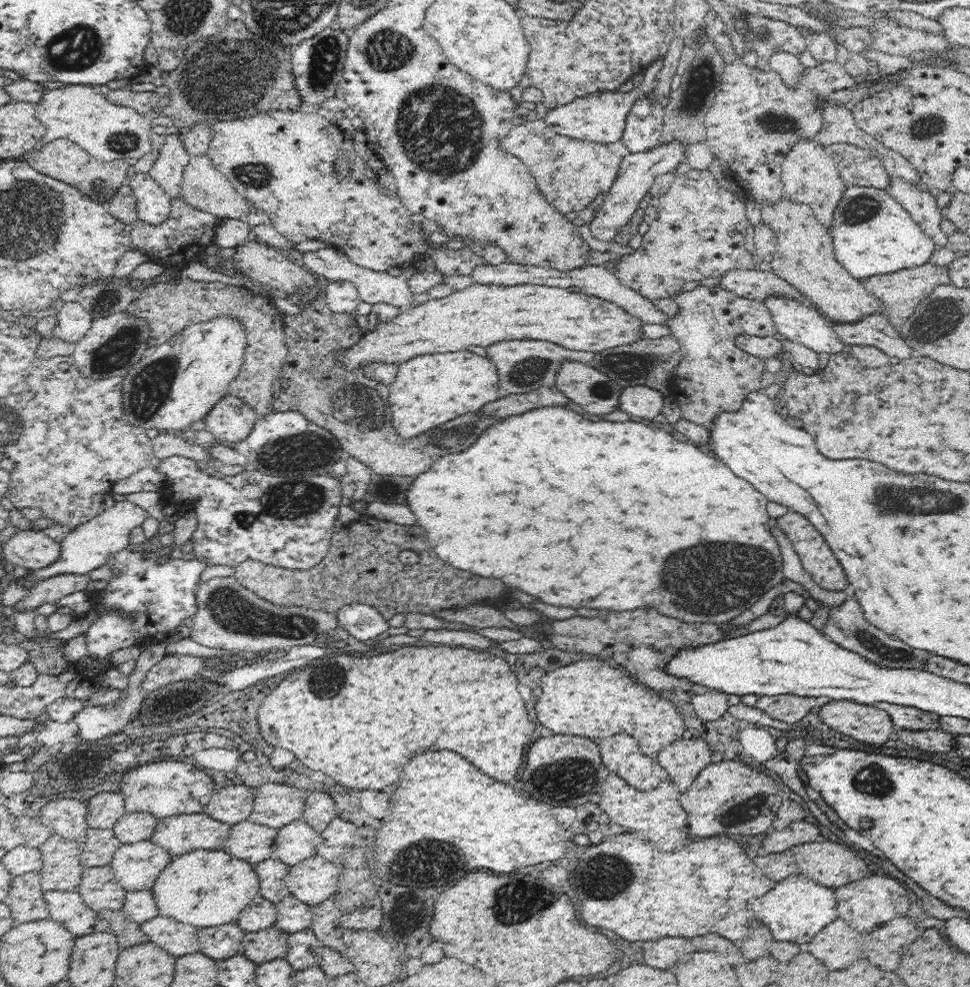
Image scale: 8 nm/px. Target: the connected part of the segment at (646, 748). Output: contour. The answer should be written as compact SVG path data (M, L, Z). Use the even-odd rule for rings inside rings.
M582 660L542 676L542 696L534 704L538 722L554 734L574 734L606 738L626 732L638 740L640 753L656 758L658 752L678 740L685 730L684 720L675 704L656 696L652 689L636 684L620 670L604 662Z

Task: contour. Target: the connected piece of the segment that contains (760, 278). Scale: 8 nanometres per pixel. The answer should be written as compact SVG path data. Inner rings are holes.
M734 268L724 272L715 286L752 300L762 301L766 296L779 294L808 303L808 300L800 295L800 291L778 277L774 270L760 271L756 268L752 270Z

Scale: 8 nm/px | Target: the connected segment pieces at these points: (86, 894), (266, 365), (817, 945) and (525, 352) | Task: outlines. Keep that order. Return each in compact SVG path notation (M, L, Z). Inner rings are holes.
M109 864L85 868L78 885L78 892L92 910L122 908L126 896L126 890L114 878Z
M186 277L176 279L175 284L153 281L128 305L126 313L144 318L150 324L151 347L164 344L176 332L184 330L190 324L206 322L212 318L224 318L230 321L234 330L245 328L247 347L241 371L229 384L229 394L241 398L260 415L274 413L273 386L275 378L280 376L284 364L288 362L289 346L284 331L284 315L274 307L274 302L266 296L256 295L238 285L222 282L196 282Z
M834 920L810 940L808 950L822 961L829 971L842 970L858 961L850 946L852 940L854 930L844 920Z
M508 340L508 342L496 342L488 346L486 356L492 364L496 364L498 370L498 386L504 394L524 394L542 387L552 387L555 384L558 368L564 360L576 360L589 364L593 361L594 352L583 350L570 350L562 348L552 342L544 340Z

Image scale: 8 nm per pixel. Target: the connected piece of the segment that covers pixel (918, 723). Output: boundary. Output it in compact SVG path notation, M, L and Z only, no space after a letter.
M876 704L876 707L880 707L886 711L893 726L898 726L902 729L914 729L914 730L930 730L938 729L938 723L940 723L941 717L936 716L932 712L924 712L918 708L897 705L897 704Z

